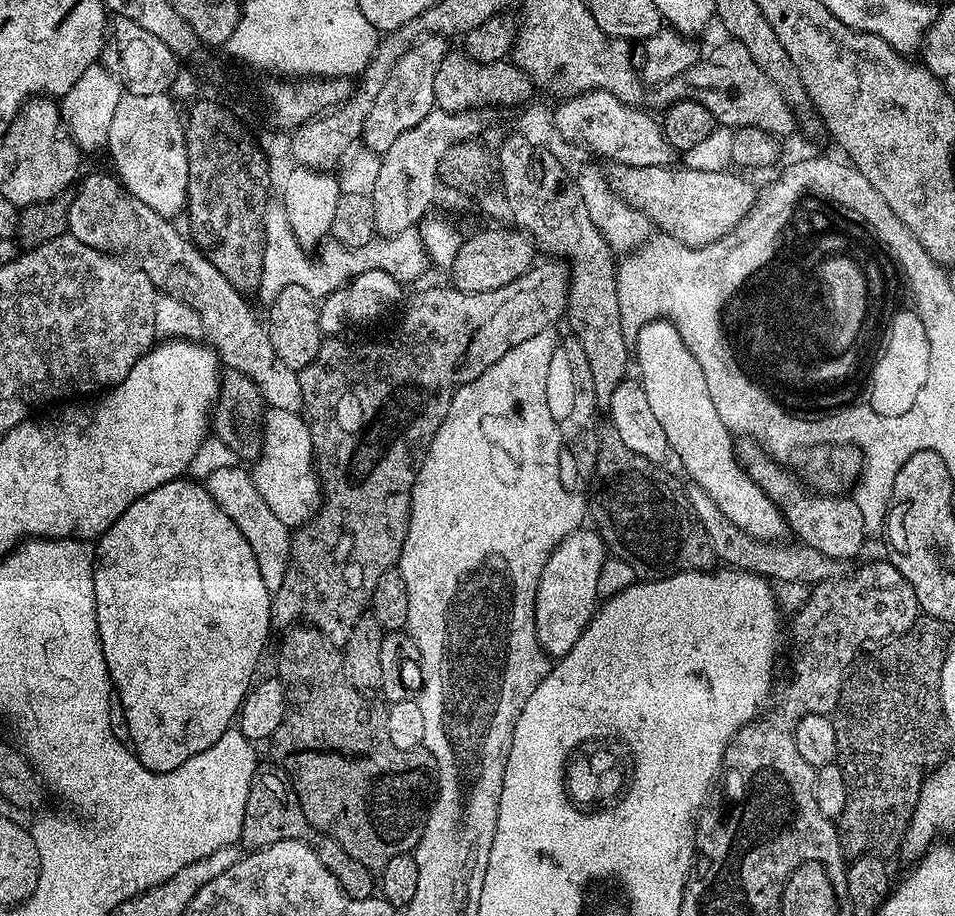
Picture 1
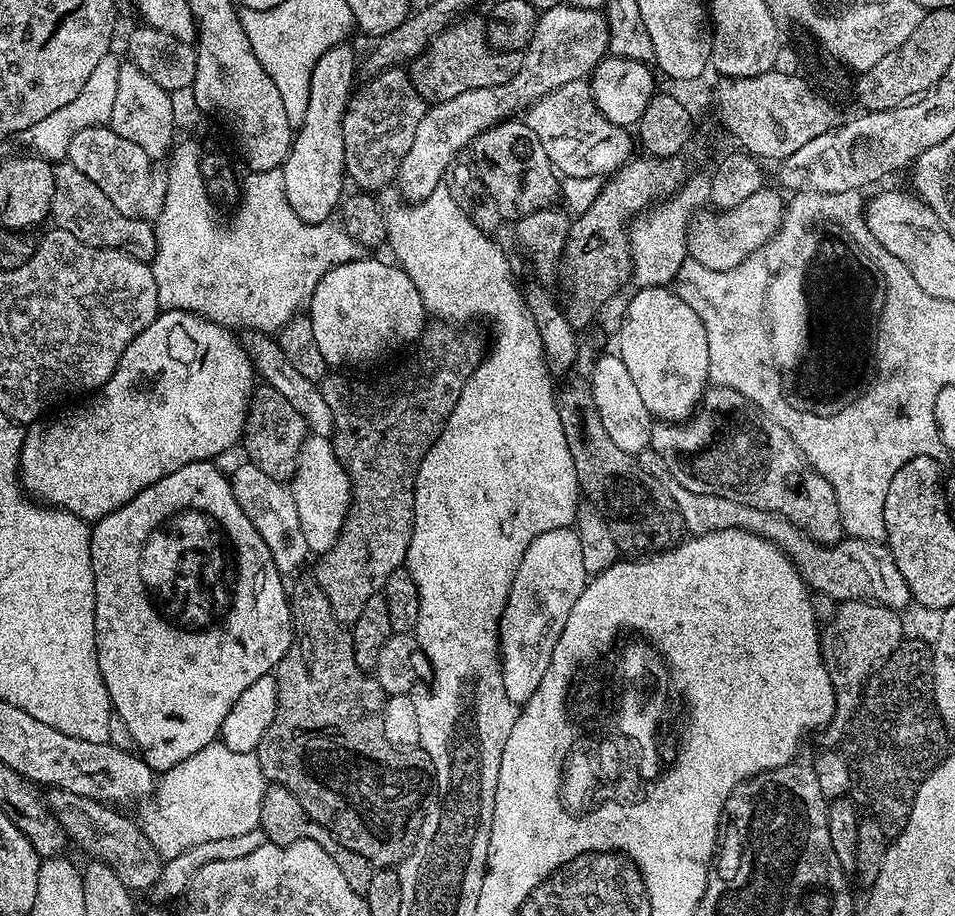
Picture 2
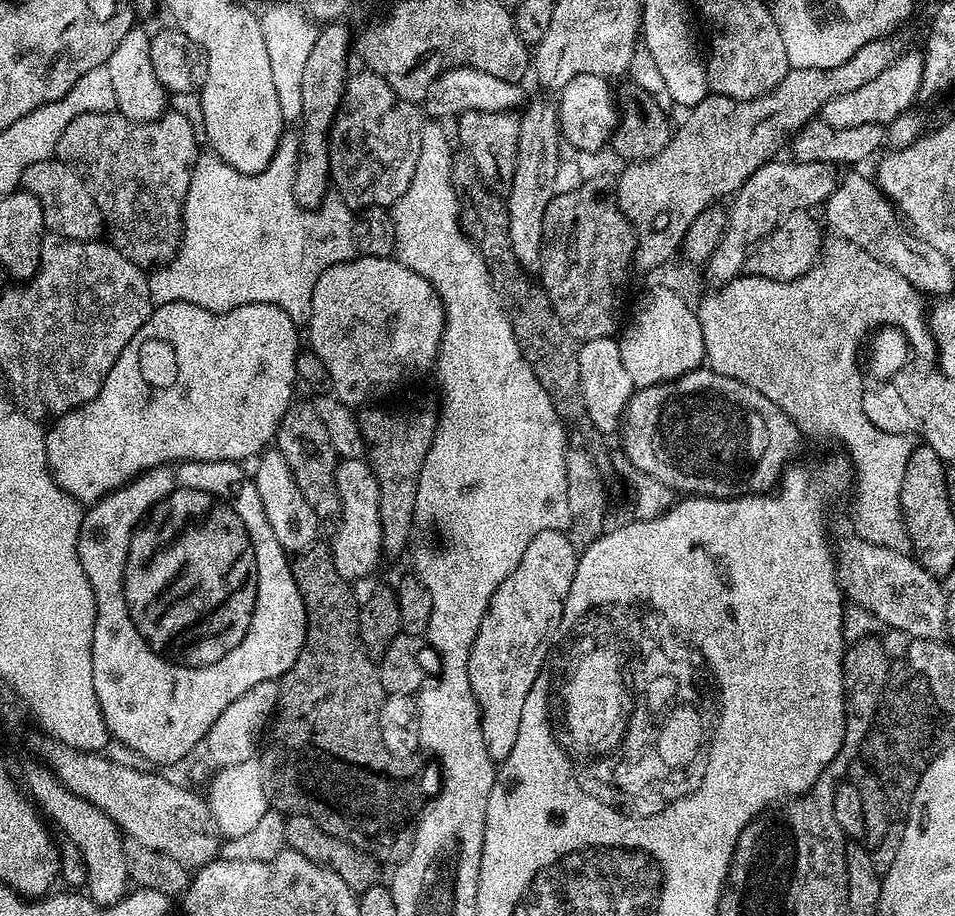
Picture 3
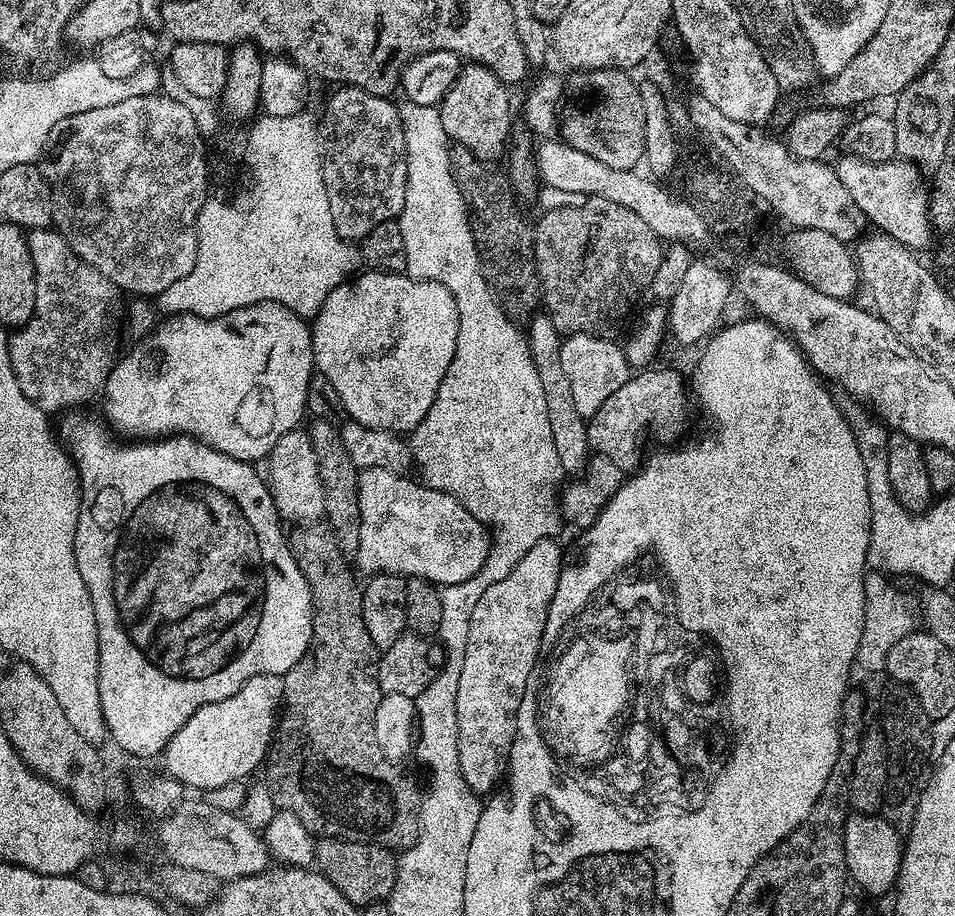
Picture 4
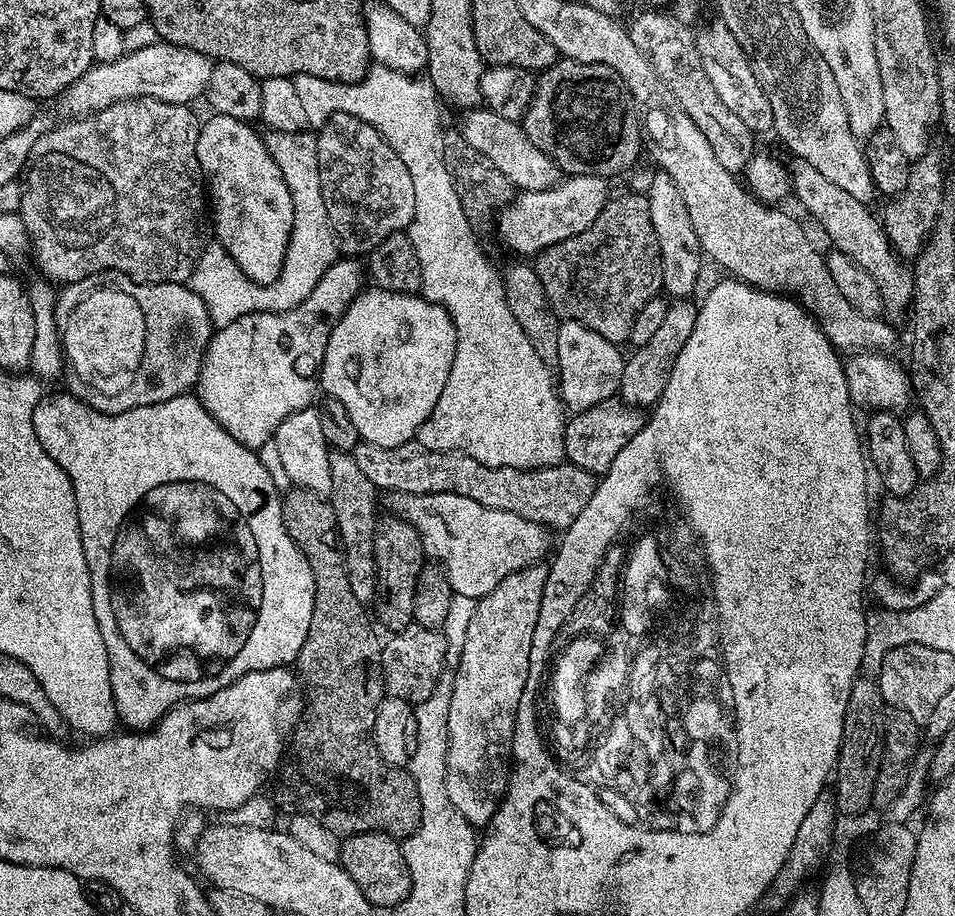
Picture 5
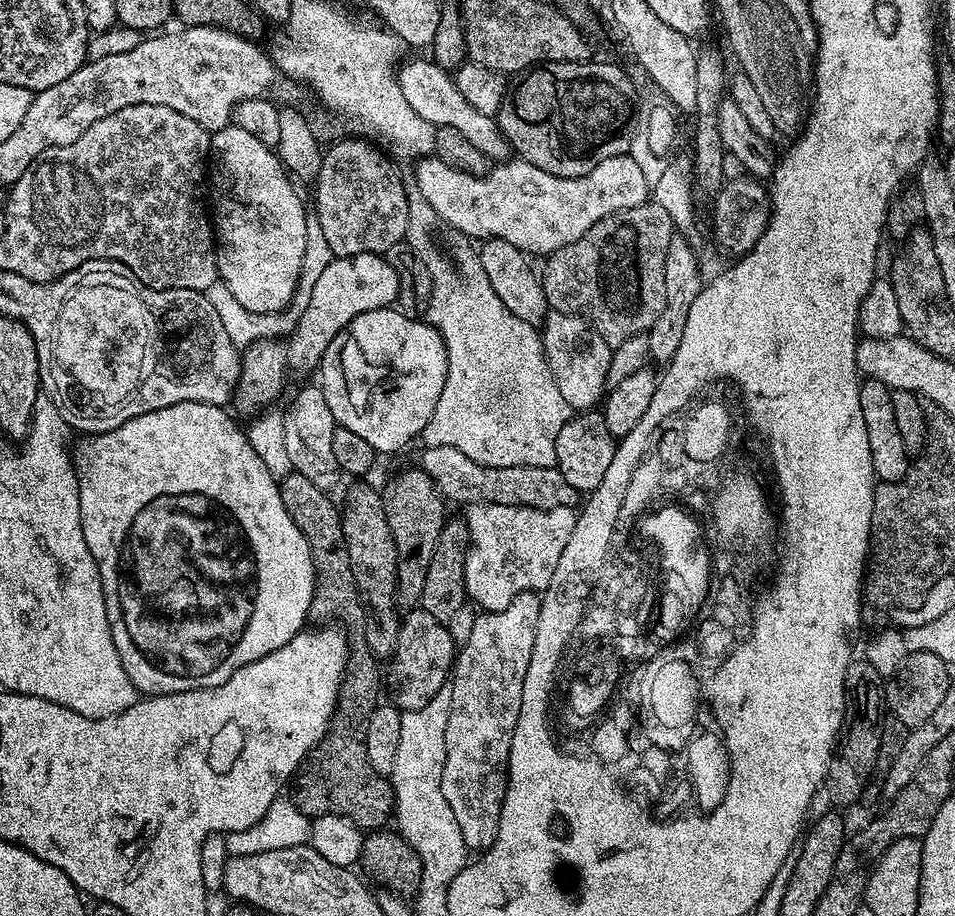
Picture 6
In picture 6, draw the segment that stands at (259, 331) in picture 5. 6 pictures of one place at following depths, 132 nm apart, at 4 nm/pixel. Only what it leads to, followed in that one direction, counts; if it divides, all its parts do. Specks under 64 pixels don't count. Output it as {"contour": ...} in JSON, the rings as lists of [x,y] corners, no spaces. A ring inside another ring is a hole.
{"contour":[[[354,254],[353,256],[337,256],[322,270],[318,282],[310,293],[310,306],[306,306],[306,314],[298,318],[296,329],[283,338],[271,340],[256,340],[250,347],[243,349],[240,362],[240,380],[236,384],[234,393],[235,407],[240,407],[247,414],[256,414],[269,407],[280,396],[284,383],[288,380],[288,368],[297,368],[300,372],[308,372],[319,365],[324,356],[326,346],[346,327],[358,314],[366,314],[370,310],[378,310],[396,304],[396,295],[400,289],[400,275],[390,266],[390,262],[383,255]]]}

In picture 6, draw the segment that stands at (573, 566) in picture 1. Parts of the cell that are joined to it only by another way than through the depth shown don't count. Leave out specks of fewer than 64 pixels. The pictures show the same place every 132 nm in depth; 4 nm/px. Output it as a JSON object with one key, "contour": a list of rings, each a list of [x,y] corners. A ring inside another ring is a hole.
{"contour":[[[520,592],[506,606],[506,610],[497,612],[481,611],[474,622],[474,630],[470,630],[470,638],[459,645],[456,662],[452,669],[450,683],[450,722],[446,722],[446,766],[442,766],[442,794],[446,794],[446,802],[450,802],[450,810],[454,810],[454,818],[458,822],[458,830],[462,830],[462,842],[469,850],[483,850],[494,846],[498,838],[498,822],[504,805],[504,795],[508,789],[508,759],[510,758],[510,742],[514,738],[514,726],[518,722],[518,710],[522,706],[522,682],[526,682],[526,670],[530,670],[530,658],[534,654],[534,634],[538,630],[538,614],[541,597],[534,592]]]}

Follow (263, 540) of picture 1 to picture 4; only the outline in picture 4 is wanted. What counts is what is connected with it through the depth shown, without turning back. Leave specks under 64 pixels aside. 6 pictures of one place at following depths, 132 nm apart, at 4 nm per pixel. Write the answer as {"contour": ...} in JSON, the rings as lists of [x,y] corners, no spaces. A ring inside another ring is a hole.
{"contour":[[[297,430],[282,434],[278,442],[274,442],[271,452],[267,458],[270,460],[270,480],[267,483],[268,489],[272,491],[272,501],[276,507],[276,513],[280,515],[281,521],[291,523],[296,526],[315,524],[325,519],[324,514],[324,480],[320,476],[320,467],[314,454],[312,440],[308,437],[307,431]]]}

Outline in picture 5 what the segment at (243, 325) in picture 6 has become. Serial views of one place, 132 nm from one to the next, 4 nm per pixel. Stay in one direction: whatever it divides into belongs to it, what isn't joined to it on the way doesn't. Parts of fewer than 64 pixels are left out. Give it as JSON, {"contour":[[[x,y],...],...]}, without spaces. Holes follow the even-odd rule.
{"contour":[[[311,131],[263,133],[264,144],[270,150],[282,178],[294,198],[294,226],[286,250],[286,258],[278,278],[270,284],[256,284],[230,258],[230,254],[218,242],[205,243],[200,261],[192,275],[190,286],[206,306],[213,325],[217,329],[230,326],[238,318],[255,312],[285,312],[310,298],[310,290],[318,286],[322,274],[338,258],[336,235],[326,214],[326,202],[322,198],[322,182],[318,170],[318,146]]]}

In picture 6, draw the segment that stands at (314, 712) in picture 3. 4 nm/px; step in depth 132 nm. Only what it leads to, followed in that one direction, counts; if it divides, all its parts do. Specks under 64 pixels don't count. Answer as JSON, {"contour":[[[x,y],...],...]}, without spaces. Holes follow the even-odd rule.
{"contour":[[[291,471],[287,476],[279,481],[280,493],[282,494],[282,506],[286,506],[286,514],[294,518],[294,526],[302,530],[306,542],[310,546],[310,554],[314,562],[314,574],[316,575],[316,589],[310,602],[308,620],[324,620],[320,622],[332,622],[335,616],[344,616],[351,610],[352,604],[357,603],[356,583],[354,582],[354,570],[350,566],[350,554],[346,550],[346,538],[342,534],[342,522],[340,521],[341,509],[338,504],[331,500],[329,493],[325,489],[314,486],[306,474],[298,474]],[[357,646],[348,653],[348,664],[344,668],[344,677],[340,679],[340,689],[336,699],[336,713],[326,735],[312,749],[308,759],[300,763],[296,770],[294,783],[291,785],[291,800],[298,806],[304,816],[315,818],[326,814],[338,814],[342,818],[350,818],[362,830],[380,830],[389,823],[396,806],[396,795],[392,789],[391,779],[387,775],[376,772],[370,766],[370,758],[366,758],[364,731],[368,725],[370,714],[375,710],[382,696],[382,668],[378,665],[377,657],[370,649]]]}

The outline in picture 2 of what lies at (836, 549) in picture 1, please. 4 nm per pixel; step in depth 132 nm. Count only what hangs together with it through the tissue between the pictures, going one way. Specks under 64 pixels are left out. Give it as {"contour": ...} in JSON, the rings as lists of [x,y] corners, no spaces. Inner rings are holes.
{"contour":[[[721,384],[705,388],[698,407],[687,420],[653,423],[650,446],[654,454],[666,462],[666,470],[670,470],[686,490],[694,490],[694,494],[714,494],[746,506],[758,506],[758,510],[770,510],[794,522],[794,526],[820,544],[836,544],[845,539],[844,519],[840,517],[838,498],[830,482],[805,466],[804,455],[787,430],[778,426],[778,422],[774,422],[774,418],[766,415],[758,405],[752,404],[750,398],[738,394],[738,390],[730,390]]]}

